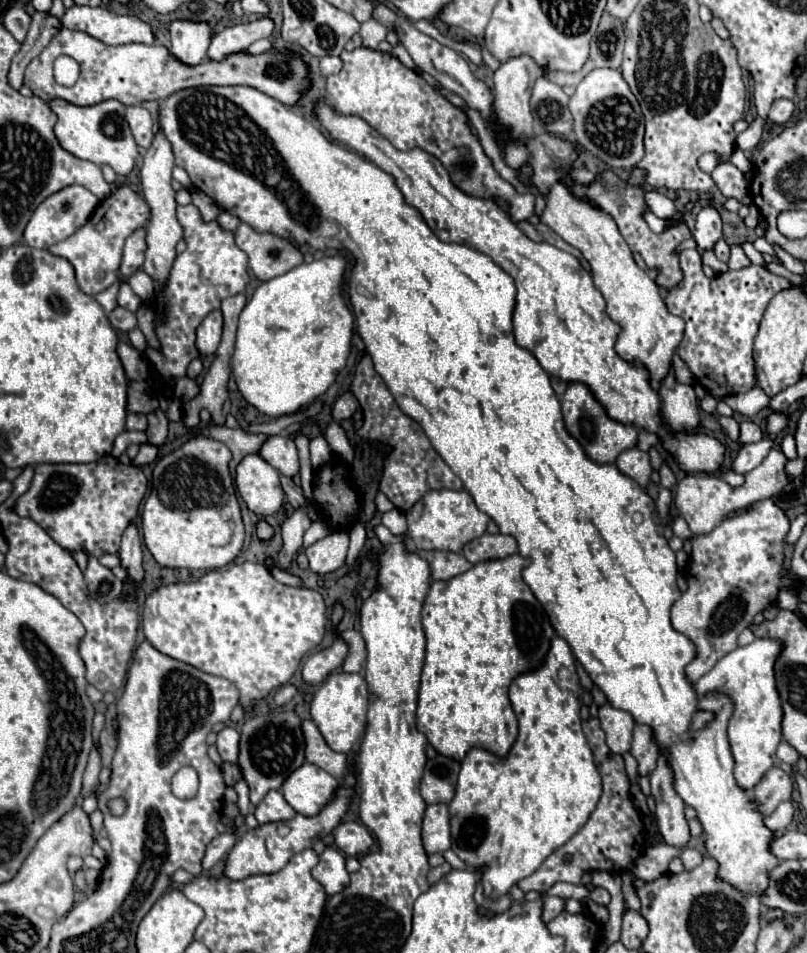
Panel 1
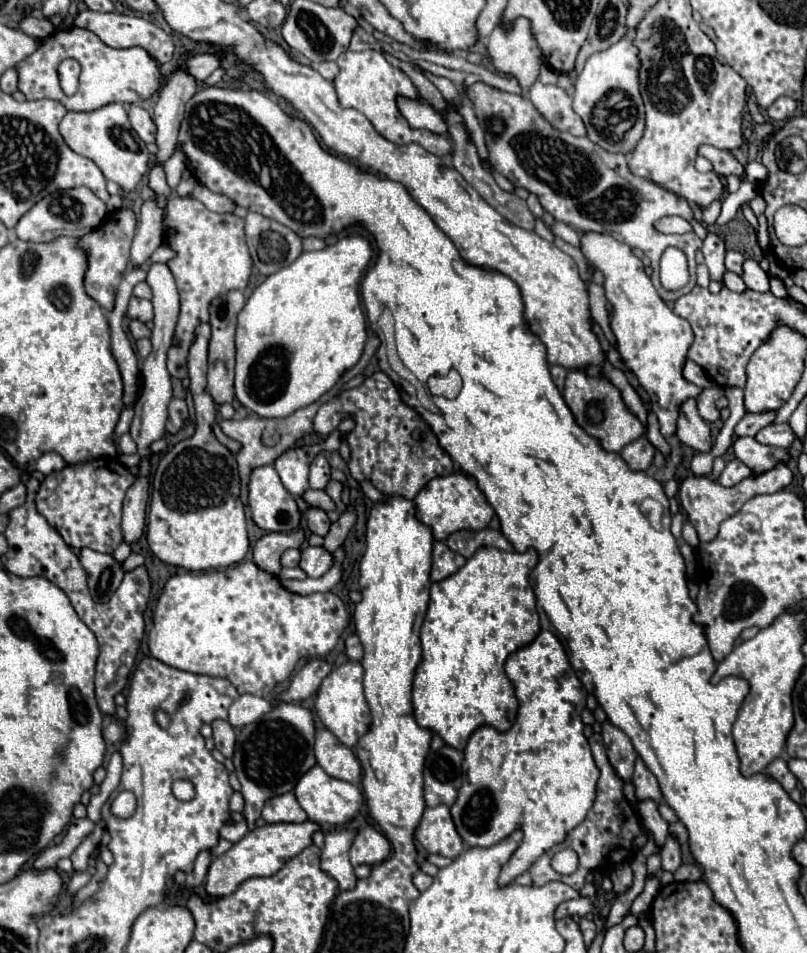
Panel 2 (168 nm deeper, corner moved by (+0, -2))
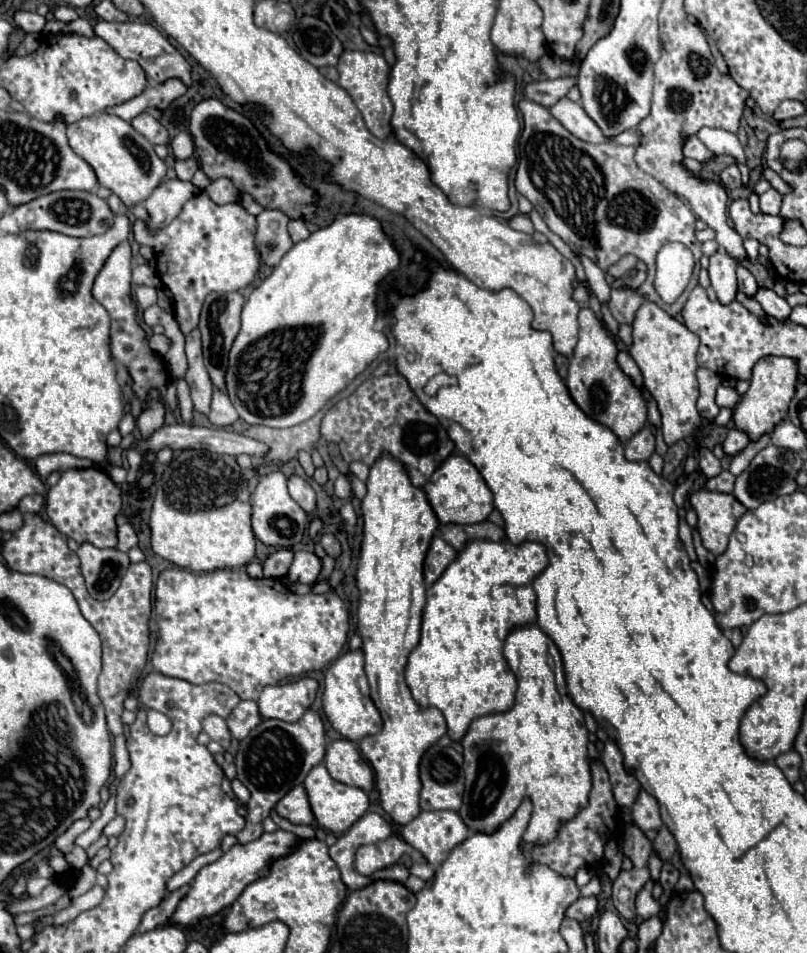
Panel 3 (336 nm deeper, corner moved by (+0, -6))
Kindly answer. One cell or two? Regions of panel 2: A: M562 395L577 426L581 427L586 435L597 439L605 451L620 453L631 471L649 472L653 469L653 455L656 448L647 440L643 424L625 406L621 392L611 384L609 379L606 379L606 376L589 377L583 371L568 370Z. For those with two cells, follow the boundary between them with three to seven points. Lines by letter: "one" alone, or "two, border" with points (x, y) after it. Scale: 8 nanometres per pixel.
A: two, border (644, 435), (629, 442), (620, 452)

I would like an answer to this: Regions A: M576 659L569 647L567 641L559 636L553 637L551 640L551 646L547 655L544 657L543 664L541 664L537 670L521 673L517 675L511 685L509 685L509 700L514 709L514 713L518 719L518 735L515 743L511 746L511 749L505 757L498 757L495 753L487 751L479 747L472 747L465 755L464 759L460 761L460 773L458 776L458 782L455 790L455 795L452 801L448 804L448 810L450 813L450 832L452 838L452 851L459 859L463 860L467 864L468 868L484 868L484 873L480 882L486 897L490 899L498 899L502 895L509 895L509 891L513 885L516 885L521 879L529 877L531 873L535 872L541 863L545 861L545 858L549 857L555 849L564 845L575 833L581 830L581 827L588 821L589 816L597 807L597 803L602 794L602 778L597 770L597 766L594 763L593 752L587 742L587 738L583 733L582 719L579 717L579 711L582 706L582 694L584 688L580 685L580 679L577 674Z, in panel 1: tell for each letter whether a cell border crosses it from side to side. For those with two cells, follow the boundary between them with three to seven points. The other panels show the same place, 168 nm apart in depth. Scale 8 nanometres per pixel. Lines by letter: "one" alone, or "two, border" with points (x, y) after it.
A: one

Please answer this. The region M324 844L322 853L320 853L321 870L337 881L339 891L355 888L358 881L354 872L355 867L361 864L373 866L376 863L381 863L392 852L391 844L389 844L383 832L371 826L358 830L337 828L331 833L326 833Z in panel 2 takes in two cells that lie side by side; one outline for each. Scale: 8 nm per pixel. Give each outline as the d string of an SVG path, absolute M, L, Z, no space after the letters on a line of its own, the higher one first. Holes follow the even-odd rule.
M364 827L356 830L349 848L349 856L353 868L366 864L373 866L388 858L392 852L391 844L379 829Z
M337 828L331 833L326 833L325 846L320 853L321 870L337 881L339 891L355 888L358 881L349 856L349 848L355 834L356 830L345 828Z

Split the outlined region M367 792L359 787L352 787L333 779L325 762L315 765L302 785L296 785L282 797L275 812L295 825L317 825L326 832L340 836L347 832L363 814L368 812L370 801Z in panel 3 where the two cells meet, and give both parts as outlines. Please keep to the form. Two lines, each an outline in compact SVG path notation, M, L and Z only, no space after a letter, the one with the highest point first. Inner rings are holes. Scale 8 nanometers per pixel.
M325 762L315 765L302 784L307 792L313 814L315 814L315 825L326 830L326 832L332 832L337 837L347 832L370 808L370 799L367 792L362 791L359 787L345 785L345 783L333 779L326 768Z
M296 785L282 797L274 808L281 817L295 825L315 825L315 814L309 804L307 792L302 785Z

